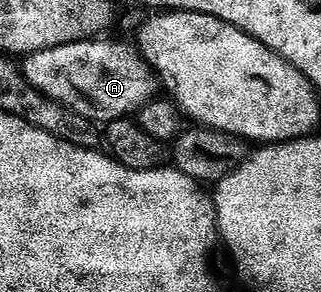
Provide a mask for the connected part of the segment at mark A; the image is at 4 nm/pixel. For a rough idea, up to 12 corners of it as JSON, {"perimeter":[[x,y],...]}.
{"perimeter":[[103,38],[30,52],[36,90],[98,124],[157,95],[137,45]]}

